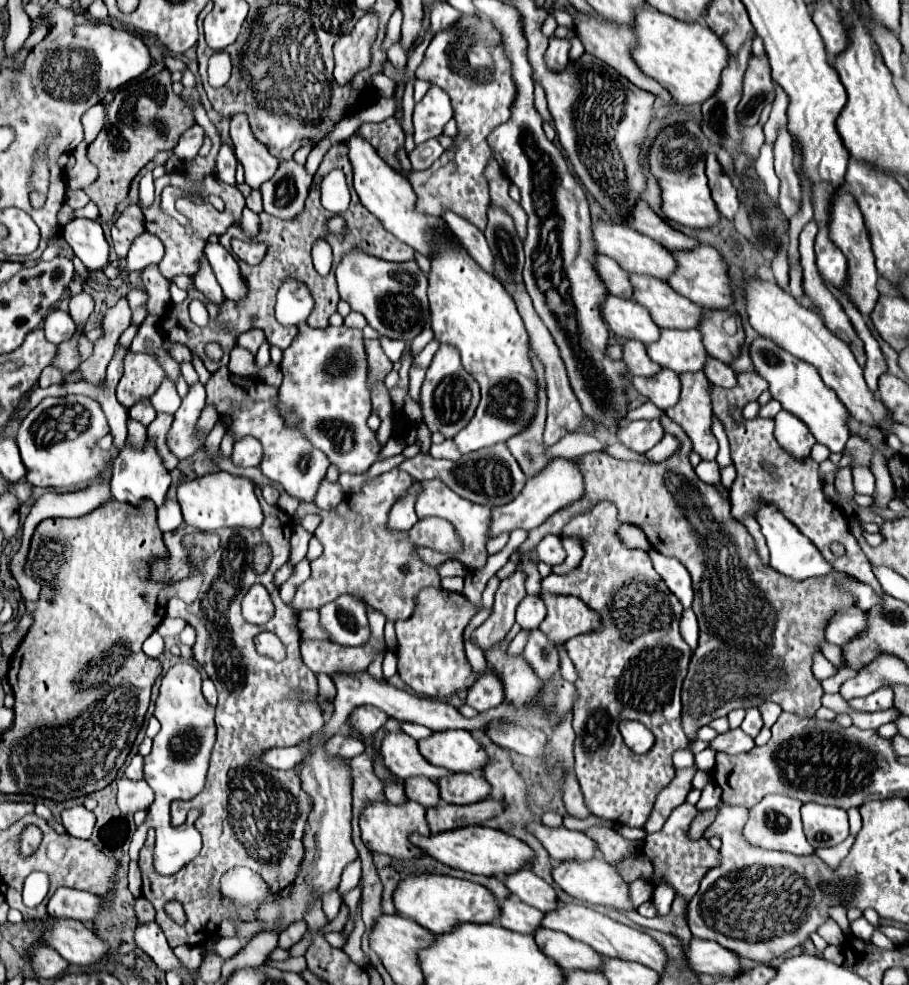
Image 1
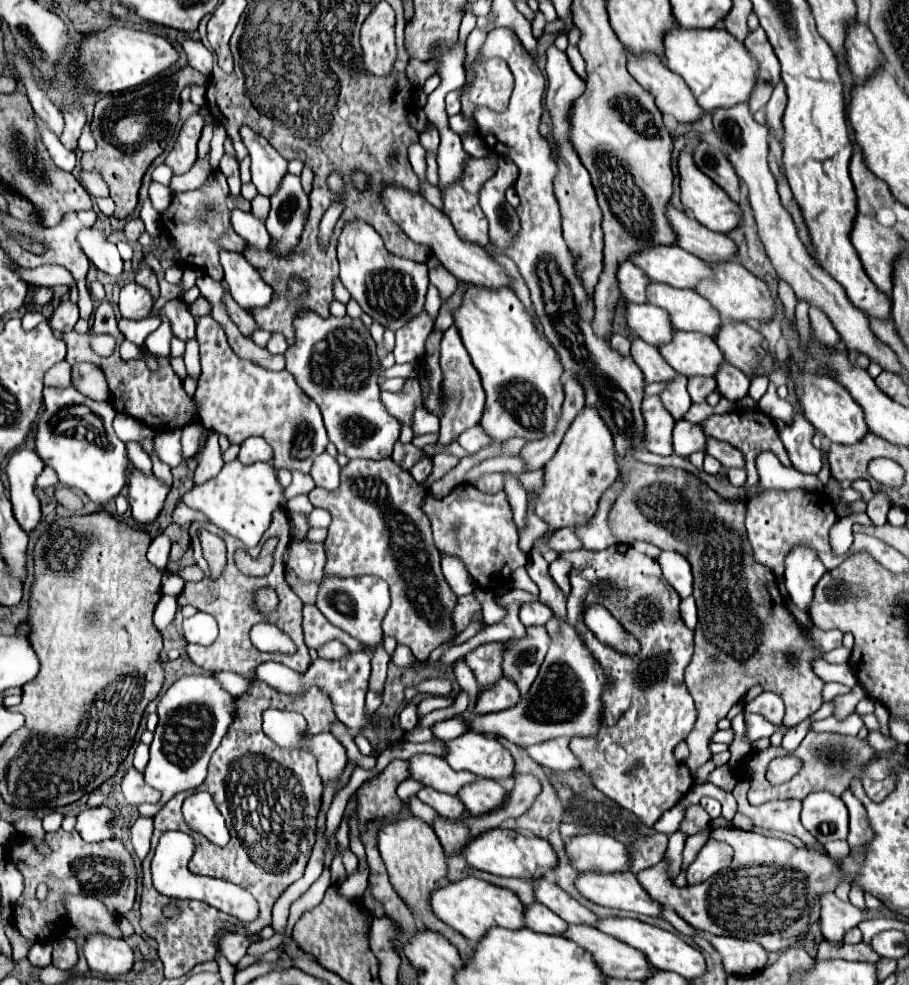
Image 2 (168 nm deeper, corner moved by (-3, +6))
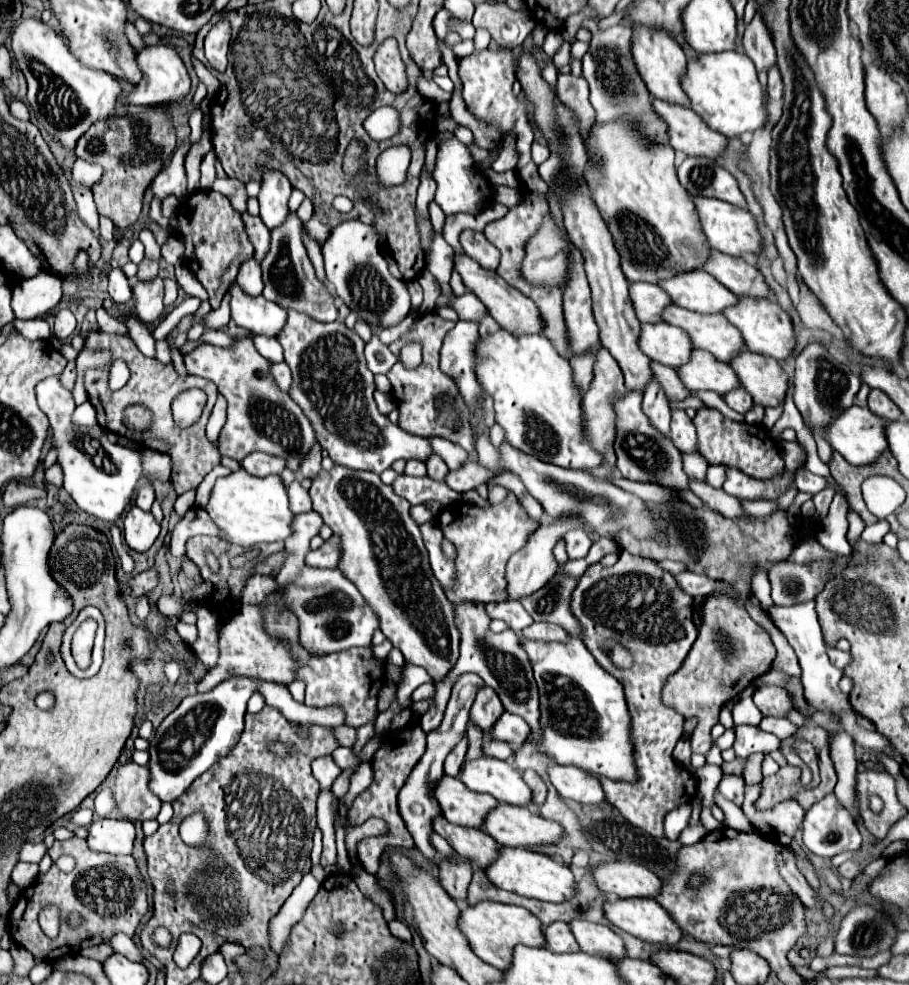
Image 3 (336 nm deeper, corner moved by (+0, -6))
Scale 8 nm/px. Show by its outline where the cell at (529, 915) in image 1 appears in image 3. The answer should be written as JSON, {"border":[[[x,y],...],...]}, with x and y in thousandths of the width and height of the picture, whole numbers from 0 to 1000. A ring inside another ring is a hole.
{"border":[[[609,935],[603,941],[598,941],[596,947],[601,953],[601,963],[605,963],[609,968],[634,968],[634,965],[638,965],[631,949],[627,947],[625,937]]]}

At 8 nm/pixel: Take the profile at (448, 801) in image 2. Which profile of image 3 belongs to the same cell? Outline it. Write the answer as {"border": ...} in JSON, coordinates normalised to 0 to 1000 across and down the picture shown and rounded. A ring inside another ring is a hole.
{"border":[[[477,829],[475,840],[482,848],[486,848],[504,868],[510,868],[515,872],[526,874],[526,878],[530,882],[535,882],[535,878],[539,878],[539,874],[543,874],[550,858],[535,848],[530,842],[515,842],[508,838],[499,838],[495,834],[491,834],[488,829]]]}

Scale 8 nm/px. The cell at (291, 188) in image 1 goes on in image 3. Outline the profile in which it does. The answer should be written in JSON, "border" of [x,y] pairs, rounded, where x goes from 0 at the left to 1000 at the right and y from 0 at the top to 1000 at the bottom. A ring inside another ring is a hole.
{"border":[[[317,218],[310,228],[297,235],[299,239],[297,253],[288,265],[288,277],[293,289],[290,302],[310,310],[312,314],[328,314],[332,318],[339,318],[348,326],[367,326],[372,322],[372,316],[367,312],[367,302],[365,297],[361,297],[359,289],[352,287],[345,279],[345,271],[332,247],[332,235],[334,235],[334,226],[326,218]]]}

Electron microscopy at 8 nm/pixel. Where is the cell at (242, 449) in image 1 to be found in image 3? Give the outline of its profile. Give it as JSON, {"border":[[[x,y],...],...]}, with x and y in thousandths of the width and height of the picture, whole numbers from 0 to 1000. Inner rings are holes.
{"border":[[[275,460],[264,468],[264,474],[268,478],[273,478],[275,482],[282,482],[282,484],[310,480],[312,472],[315,470],[308,468],[308,464],[301,464],[301,462],[295,462],[295,460]]]}

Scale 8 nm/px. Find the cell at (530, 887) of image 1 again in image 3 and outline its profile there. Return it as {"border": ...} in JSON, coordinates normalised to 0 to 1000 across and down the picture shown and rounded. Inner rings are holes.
{"border":[[[640,931],[629,933],[625,939],[640,965],[664,974],[686,972],[686,955],[671,941],[660,937],[649,937]]]}

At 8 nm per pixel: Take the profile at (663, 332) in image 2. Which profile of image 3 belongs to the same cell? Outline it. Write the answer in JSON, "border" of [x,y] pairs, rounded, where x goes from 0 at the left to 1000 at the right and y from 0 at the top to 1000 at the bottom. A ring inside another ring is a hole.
{"border":[[[708,328],[702,350],[717,366],[737,373],[752,371],[763,354],[755,338],[737,328]]]}

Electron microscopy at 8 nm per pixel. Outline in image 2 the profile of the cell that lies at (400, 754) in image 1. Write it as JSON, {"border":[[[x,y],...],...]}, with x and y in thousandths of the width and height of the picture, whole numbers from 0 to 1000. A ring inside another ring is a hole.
{"border":[[[454,766],[450,771],[450,783],[452,789],[463,793],[468,799],[492,807],[503,807],[512,797],[525,791],[516,783],[498,783],[490,771],[479,766]]]}

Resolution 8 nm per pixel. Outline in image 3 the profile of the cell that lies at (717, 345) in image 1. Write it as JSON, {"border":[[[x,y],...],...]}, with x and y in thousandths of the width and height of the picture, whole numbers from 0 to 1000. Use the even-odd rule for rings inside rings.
{"border":[[[818,354],[803,366],[803,373],[812,381],[814,391],[827,401],[829,409],[851,413],[862,407],[869,383],[851,362]]]}

